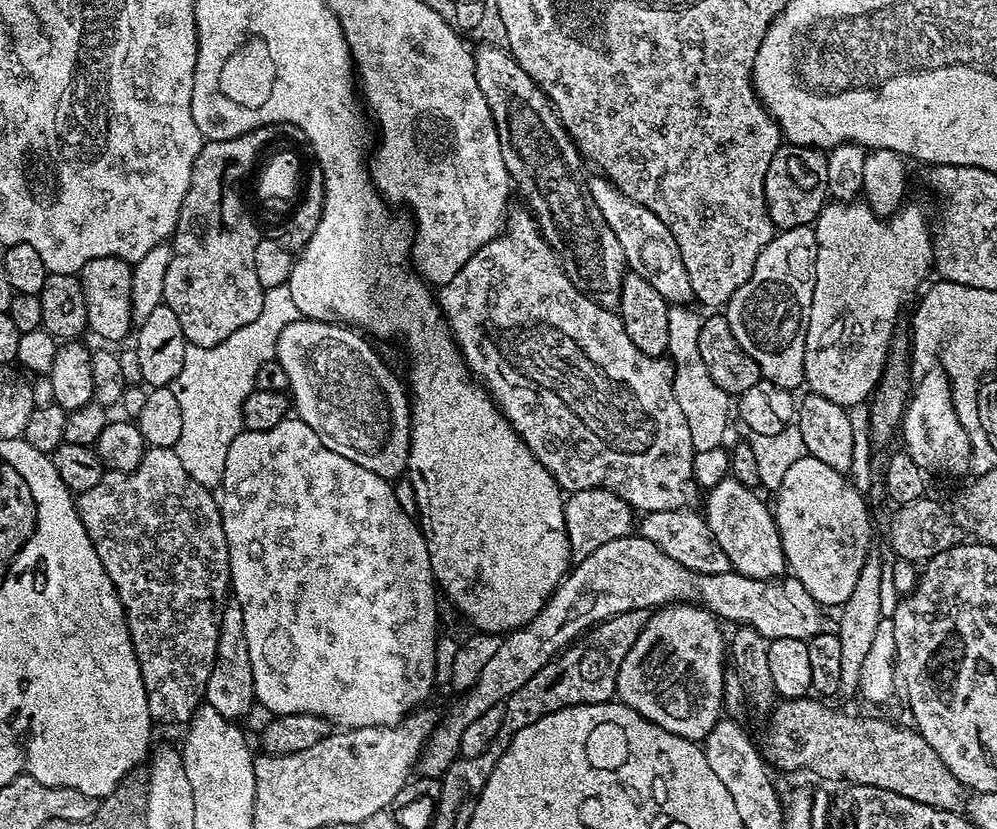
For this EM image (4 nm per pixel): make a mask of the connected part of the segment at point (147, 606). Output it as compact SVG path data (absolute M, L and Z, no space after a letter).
M149 447L144 453L138 470L133 472L105 471L98 486L79 493L75 497L75 502L78 514L82 518L82 526L86 526L86 534L90 534L90 542L94 546L94 550L98 550L98 558L102 558L102 566L106 570L106 574L110 574L110 582L114 582L114 590L124 607L134 654L138 658L142 682L148 691L148 705L153 721L157 725L187 725L204 700L204 691L210 682L210 670L214 666L218 650L218 630L222 622L222 610L230 596L230 554L226 546L226 530L222 526L217 497L186 474L175 448Z

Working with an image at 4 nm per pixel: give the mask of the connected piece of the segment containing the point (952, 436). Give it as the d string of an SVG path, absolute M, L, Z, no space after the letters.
M928 370L921 376L924 377L917 388L915 385L904 411L903 447L926 474L937 472L940 476L969 475L972 466L972 443L956 413L952 401L952 383L940 370Z

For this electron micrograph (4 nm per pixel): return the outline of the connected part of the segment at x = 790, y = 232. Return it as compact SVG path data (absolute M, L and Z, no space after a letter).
M811 225L783 229L773 235L758 256L750 278L724 308L738 346L758 362L761 377L779 388L796 390L805 383L806 330L813 304L817 252L817 234Z

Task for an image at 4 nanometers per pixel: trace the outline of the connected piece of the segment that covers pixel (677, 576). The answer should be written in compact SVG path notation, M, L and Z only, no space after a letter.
M638 534L614 538L614 542L598 546L594 554L579 561L569 571L532 621L501 639L489 664L482 666L482 674L475 686L459 697L460 701L445 720L443 717L437 723L418 761L419 775L443 777L444 771L460 756L462 730L466 730L474 718L490 710L490 706L507 700L518 686L534 678L548 660L553 660L601 620L609 620L611 616L626 614L630 610L655 610L680 601L695 602L721 621L733 620L733 625L750 626L768 641L778 638L807 640L822 628L821 605L810 598L810 590L806 590L794 575L785 574L774 580L759 580L733 571L707 576L691 572L682 566L682 562L676 562L670 554L662 554L654 542Z

